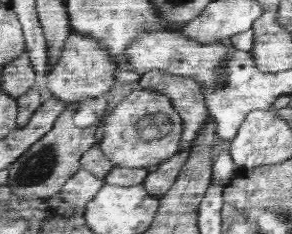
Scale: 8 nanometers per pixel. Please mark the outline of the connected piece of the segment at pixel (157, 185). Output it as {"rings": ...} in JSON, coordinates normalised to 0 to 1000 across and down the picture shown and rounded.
{"rings":[[[620,641],[579,684],[545,701],[538,726],[510,735],[503,761],[486,778],[500,816],[527,842],[558,838],[592,795],[592,778],[613,752],[637,675],[640,645]]]}

